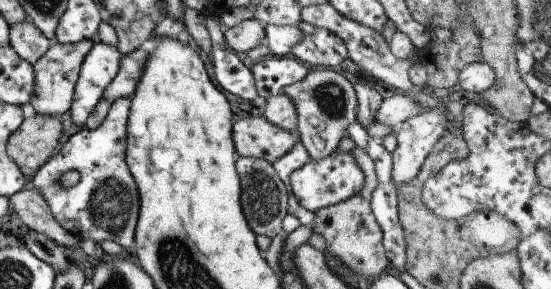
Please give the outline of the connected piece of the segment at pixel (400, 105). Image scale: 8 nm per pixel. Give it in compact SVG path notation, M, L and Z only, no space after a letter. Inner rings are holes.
M396 93L394 96L383 99L375 122L399 127L405 120L422 114L425 109L409 94Z

